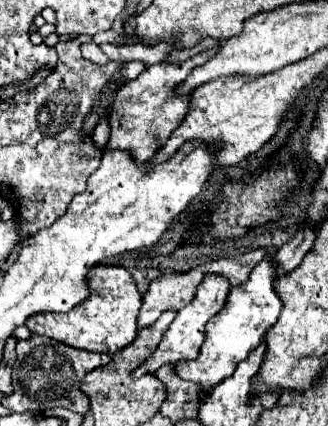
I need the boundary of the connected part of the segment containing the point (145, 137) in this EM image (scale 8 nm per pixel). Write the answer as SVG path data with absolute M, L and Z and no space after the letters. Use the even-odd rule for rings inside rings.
M218 47L204 51L184 63L174 63L174 65L152 65L146 67L146 71L142 71L136 79L126 81L112 103L112 111L110 111L110 139L104 147L104 151L130 151L130 155L134 155L134 163L146 163L156 149L160 149L166 139L170 137L170 133L182 123L184 113L188 111L188 97L178 97L174 95L174 89L178 83L182 83L182 79L186 79L190 75L190 71L202 63L206 63L206 59L210 59L214 55Z

